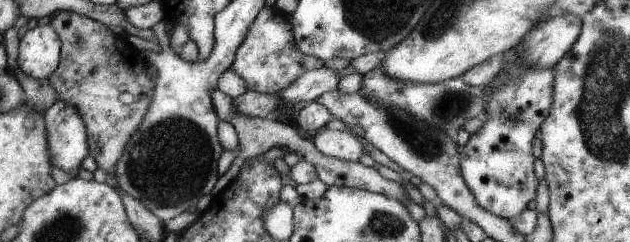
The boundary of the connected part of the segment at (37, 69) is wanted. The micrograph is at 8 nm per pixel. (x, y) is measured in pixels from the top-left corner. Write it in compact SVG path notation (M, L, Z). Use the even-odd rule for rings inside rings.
M35 25L20 34L16 66L32 79L47 79L60 57L60 40L47 25Z

